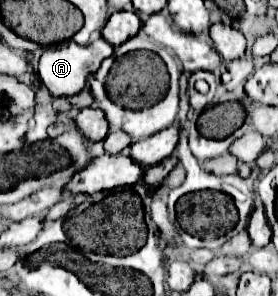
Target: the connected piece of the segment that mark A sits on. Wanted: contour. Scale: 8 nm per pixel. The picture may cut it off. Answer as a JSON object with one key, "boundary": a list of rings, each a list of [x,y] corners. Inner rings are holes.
{"boundary":[[[73,39],[71,41],[63,41],[57,45],[51,45],[43,51],[41,59],[39,59],[39,77],[41,83],[49,89],[49,93],[53,97],[61,97],[61,95],[75,95],[85,87],[85,79],[89,73],[93,73],[95,69],[99,69],[101,61],[105,57],[109,57],[113,53],[113,47],[103,39],[95,39],[89,45],[79,45]]]}

